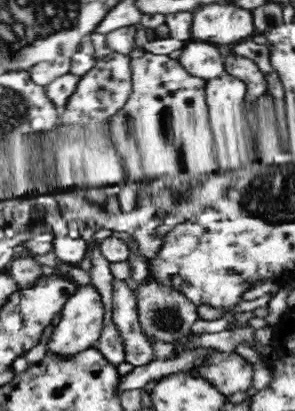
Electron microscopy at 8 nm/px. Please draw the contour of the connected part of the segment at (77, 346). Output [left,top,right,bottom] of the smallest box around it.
[48,284,105,354]

